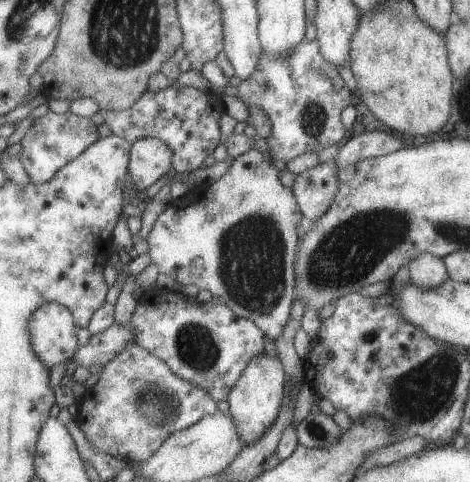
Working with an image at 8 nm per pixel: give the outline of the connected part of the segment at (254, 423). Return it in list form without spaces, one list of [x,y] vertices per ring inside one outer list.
[[[260,351],[239,374],[226,400],[229,404],[229,413],[237,426],[240,438],[247,445],[262,436],[263,430],[274,422],[283,401],[283,386],[285,385],[285,370],[278,356],[270,356]]]

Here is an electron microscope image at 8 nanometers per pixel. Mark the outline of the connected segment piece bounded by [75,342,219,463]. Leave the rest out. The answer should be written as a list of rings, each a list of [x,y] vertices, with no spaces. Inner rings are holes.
[[[134,342],[102,368],[97,384],[86,388],[82,404],[75,410],[75,416],[93,447],[111,454],[112,458],[142,463],[172,433],[184,430],[203,416],[214,414],[218,410],[217,402],[203,388],[179,377],[161,358]]]

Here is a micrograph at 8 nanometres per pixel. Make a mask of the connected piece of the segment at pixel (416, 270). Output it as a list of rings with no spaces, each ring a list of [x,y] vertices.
[[[430,253],[419,254],[410,260],[408,268],[411,281],[425,290],[441,286],[449,277],[444,259]]]

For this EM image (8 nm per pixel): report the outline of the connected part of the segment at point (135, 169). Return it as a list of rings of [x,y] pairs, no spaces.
[[[144,137],[134,141],[130,176],[135,191],[144,193],[164,174],[173,172],[171,156],[170,147],[158,137]]]

